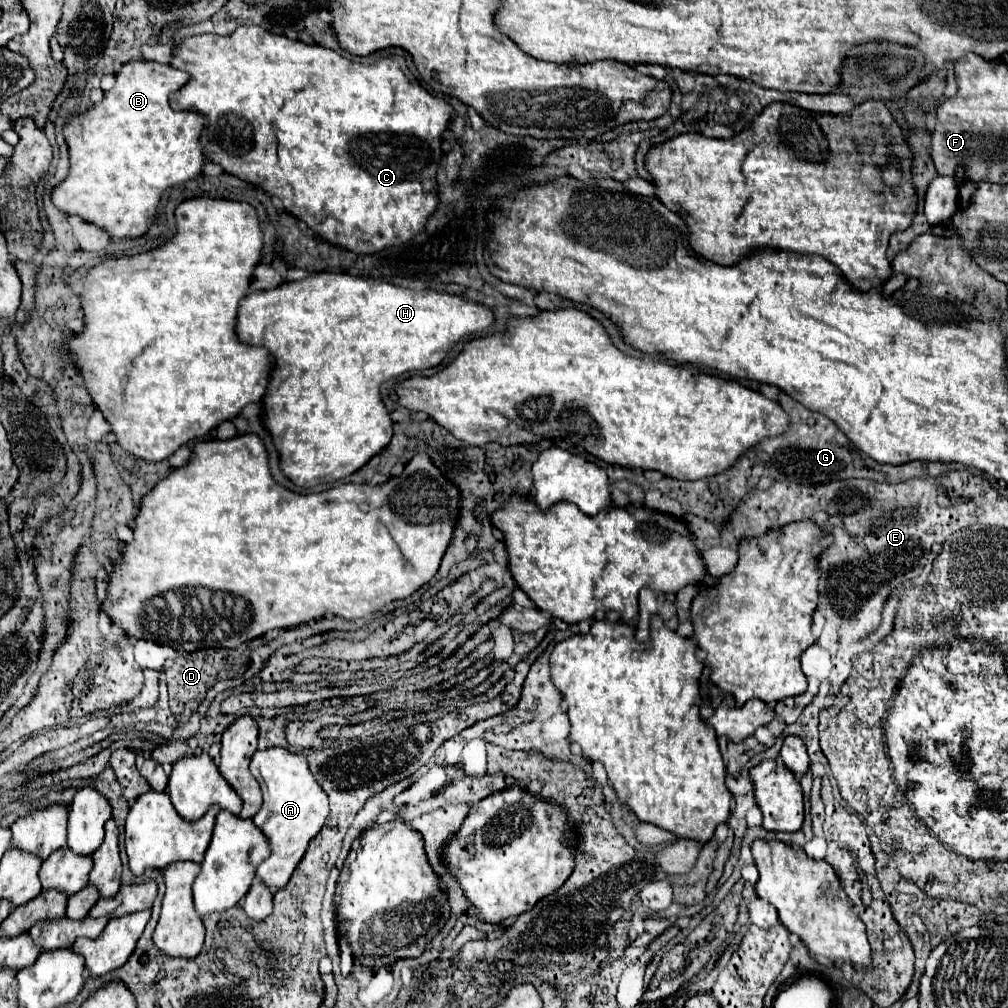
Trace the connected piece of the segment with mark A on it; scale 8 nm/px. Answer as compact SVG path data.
M272 746L258 750L250 762L250 770L264 792L264 804L252 820L266 834L272 846L272 854L258 866L256 878L276 892L288 884L294 868L306 854L310 840L322 830L328 818L328 796L310 774L306 758L292 754L286 748Z

